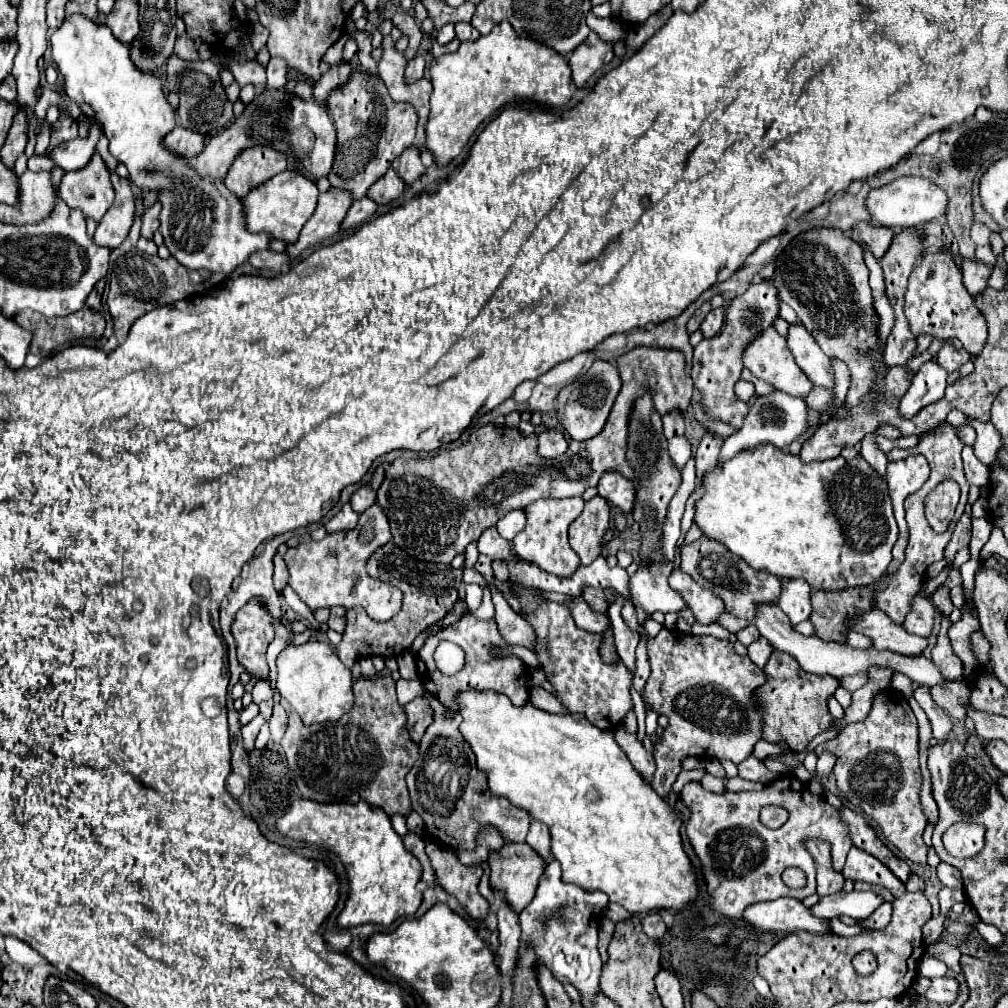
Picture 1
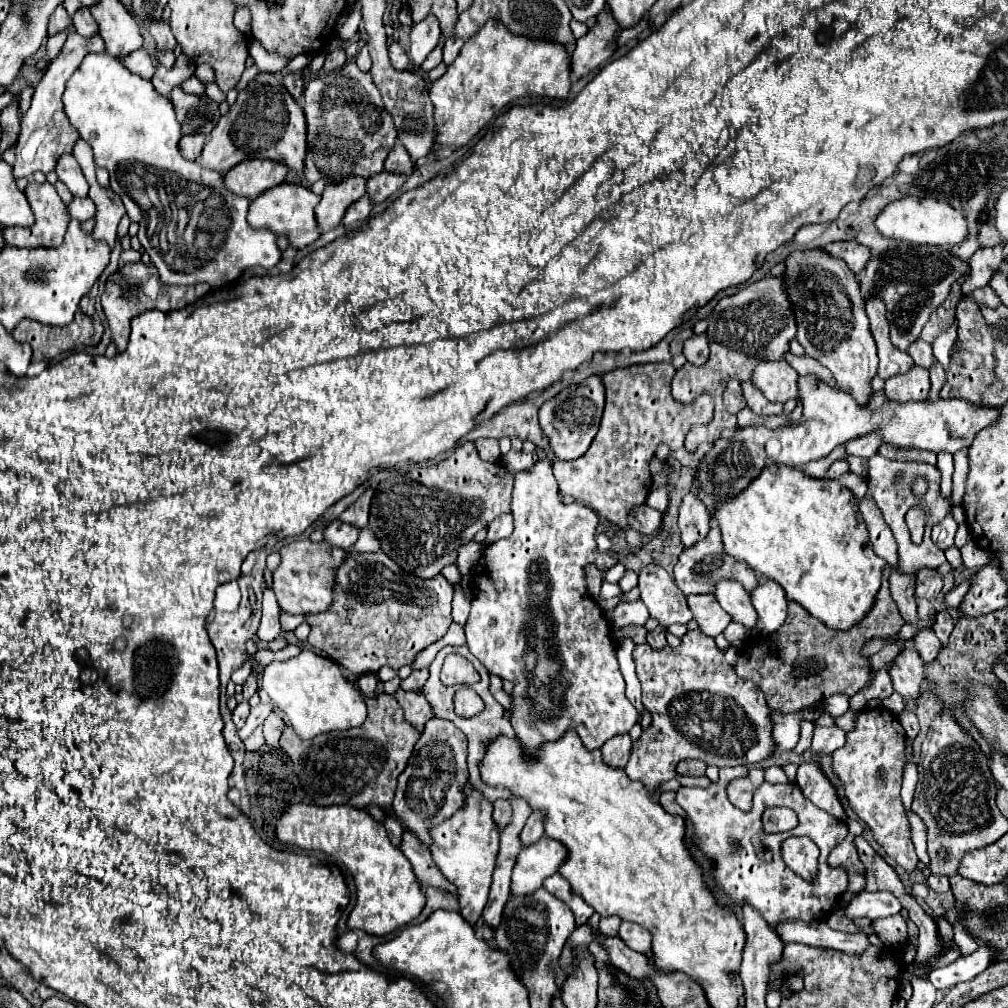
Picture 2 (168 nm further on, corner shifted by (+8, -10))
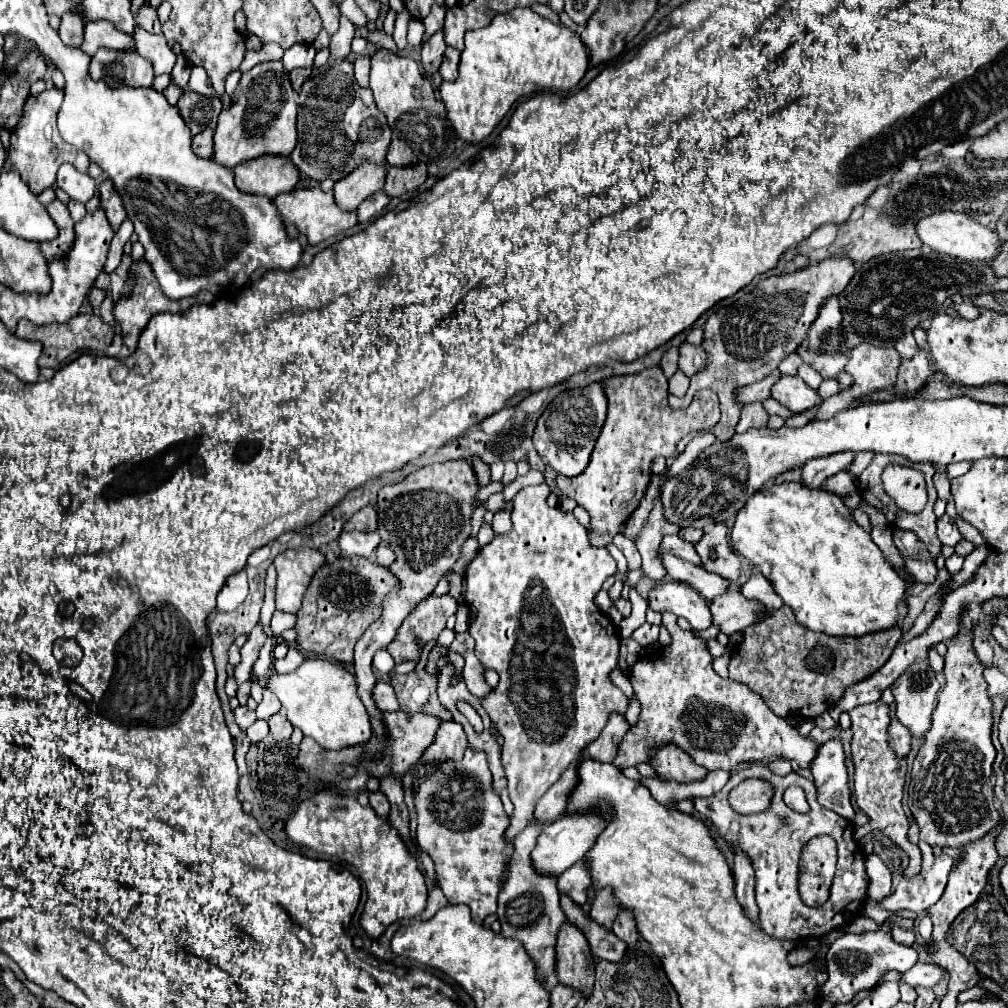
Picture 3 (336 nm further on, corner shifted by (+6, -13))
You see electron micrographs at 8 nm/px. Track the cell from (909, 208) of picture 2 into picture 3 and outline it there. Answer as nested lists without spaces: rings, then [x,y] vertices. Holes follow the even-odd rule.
[[[939,212],[931,214],[917,222],[917,234],[925,246],[929,246],[933,252],[947,254],[965,262],[991,262],[1001,252],[1001,240],[995,230],[979,224],[969,214],[959,212]]]

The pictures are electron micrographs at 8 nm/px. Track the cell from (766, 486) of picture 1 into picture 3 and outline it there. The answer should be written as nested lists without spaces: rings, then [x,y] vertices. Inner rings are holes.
[[[783,482],[763,488],[751,496],[735,518],[731,532],[733,548],[757,566],[773,584],[781,600],[793,610],[797,622],[809,630],[829,636],[865,636],[899,626],[897,606],[905,602],[907,582],[899,576],[893,564],[883,556],[869,532],[859,528],[839,496],[825,490],[801,488],[799,482]]]

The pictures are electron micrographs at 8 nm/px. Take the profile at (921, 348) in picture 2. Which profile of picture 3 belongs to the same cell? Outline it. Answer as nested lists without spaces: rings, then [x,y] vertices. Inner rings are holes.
[[[903,334],[901,338],[895,340],[895,350],[899,352],[901,358],[909,358],[909,356],[913,356],[913,352],[917,352],[915,338],[913,338],[911,334]]]

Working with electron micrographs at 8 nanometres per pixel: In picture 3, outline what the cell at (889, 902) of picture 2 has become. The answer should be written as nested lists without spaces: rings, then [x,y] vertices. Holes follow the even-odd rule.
[[[937,854],[931,870],[927,874],[917,874],[917,878],[901,878],[899,886],[893,890],[889,898],[881,902],[885,910],[913,910],[913,912],[925,912],[929,906],[933,906],[947,884],[947,876],[951,872],[953,858],[947,854]]]

